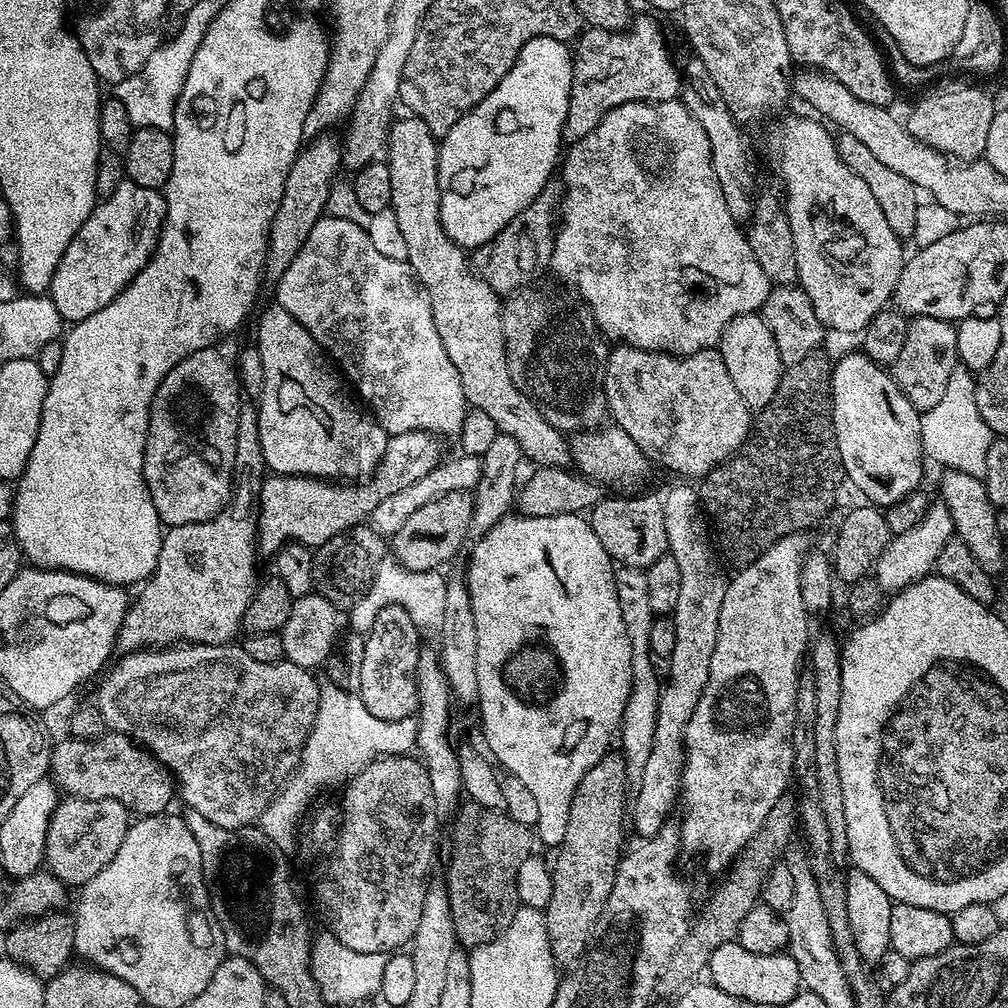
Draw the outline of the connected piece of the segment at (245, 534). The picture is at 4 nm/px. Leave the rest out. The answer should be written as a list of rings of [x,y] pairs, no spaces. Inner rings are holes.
[[[243,401],[240,405],[238,418],[238,434],[234,438],[234,466],[232,467],[232,495],[223,510],[213,520],[203,520],[202,522],[194,522],[186,526],[178,526],[177,528],[169,527],[163,533],[160,542],[160,553],[158,554],[158,562],[156,569],[152,572],[147,580],[143,581],[141,590],[137,596],[131,601],[126,618],[120,627],[120,633],[116,636],[116,648],[121,653],[127,654],[137,650],[146,648],[163,648],[165,646],[179,646],[186,644],[227,644],[235,641],[237,638],[236,631],[241,631],[244,623],[244,615],[246,614],[246,606],[250,606],[250,598],[256,593],[258,587],[258,579],[256,580],[256,556],[258,557],[258,541],[256,538],[256,518],[258,515],[258,501],[260,499],[260,487],[264,484],[266,475],[266,465],[264,463],[264,455],[262,454],[262,446],[260,445],[260,431],[258,430],[259,409],[251,401]]]

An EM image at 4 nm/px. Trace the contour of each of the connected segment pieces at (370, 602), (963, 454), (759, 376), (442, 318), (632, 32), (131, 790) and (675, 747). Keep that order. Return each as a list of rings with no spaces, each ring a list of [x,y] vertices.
[[[385,558],[379,563],[371,586],[349,609],[351,628],[355,633],[367,634],[374,624],[378,611],[390,605],[400,605],[411,616],[416,627],[438,634],[445,621],[446,578],[436,570],[414,571],[402,566],[394,558]]]
[[[957,363],[942,398],[938,398],[938,402],[934,402],[934,406],[921,415],[920,437],[924,455],[931,463],[933,460],[936,464],[945,464],[945,469],[982,478],[986,474],[986,450],[990,450],[994,433],[990,426],[986,426],[976,405],[977,383],[971,369],[964,363]]]
[[[747,312],[731,320],[722,330],[718,351],[722,354],[722,362],[726,362],[730,382],[734,382],[738,394],[742,394],[742,402],[746,402],[749,410],[765,408],[770,398],[774,398],[774,390],[778,390],[778,382],[784,376],[786,365],[763,315]]]
[[[411,114],[393,119],[388,129],[386,143],[386,163],[390,170],[390,194],[392,195],[392,209],[394,218],[398,218],[398,227],[406,238],[407,261],[416,279],[424,285],[424,292],[430,298],[430,310],[434,318],[434,326],[442,338],[442,346],[446,346],[446,354],[450,354],[450,362],[460,375],[464,397],[473,408],[481,408],[490,418],[494,418],[497,433],[513,436],[518,442],[521,453],[532,460],[537,466],[545,468],[562,468],[569,463],[569,441],[565,433],[559,432],[514,386],[514,378],[510,378],[510,370],[506,366],[506,350],[504,349],[504,331],[502,330],[502,300],[494,290],[484,281],[483,275],[468,269],[468,260],[465,249],[460,248],[442,230],[440,221],[440,191],[438,190],[438,154],[440,145],[438,137],[430,134],[426,122],[422,122]]]
[[[640,20],[622,32],[607,32],[602,28],[588,28],[575,41],[572,61],[572,89],[568,113],[564,119],[565,137],[581,140],[601,116],[612,108],[635,100],[666,102],[675,100],[682,92],[682,76],[672,65],[672,56],[664,45],[664,36],[652,20]]]
[[[108,730],[104,736],[92,741],[66,738],[50,752],[50,776],[61,793],[82,800],[117,800],[128,807],[129,813],[137,817],[159,816],[174,800],[174,778],[172,774],[150,752],[137,744],[131,736]]]
[[[680,482],[677,488],[670,489],[662,496],[666,514],[668,552],[682,570],[682,586],[678,590],[678,606],[674,613],[674,650],[666,660],[668,680],[666,676],[666,683],[660,694],[660,705],[656,711],[656,729],[650,758],[646,758],[646,766],[638,778],[640,789],[636,792],[636,801],[633,804],[631,801],[630,804],[630,820],[631,823],[632,820],[636,823],[636,832],[640,838],[661,835],[660,827],[663,826],[672,803],[677,803],[680,773],[684,770],[686,759],[684,731],[696,713],[702,690],[710,678],[710,660],[714,658],[714,646],[720,633],[718,614],[722,610],[726,580],[725,577],[720,577],[720,572],[716,569],[716,560],[712,557],[713,545],[710,543],[710,532],[702,515],[699,491],[688,484],[691,483]]]

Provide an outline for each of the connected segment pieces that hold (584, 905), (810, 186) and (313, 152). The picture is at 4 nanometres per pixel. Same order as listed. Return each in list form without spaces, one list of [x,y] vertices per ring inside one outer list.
[[[605,754],[578,782],[578,790],[570,802],[570,818],[566,822],[565,838],[556,853],[556,868],[552,872],[552,894],[548,907],[543,909],[546,934],[550,938],[550,950],[557,965],[572,966],[579,961],[596,932],[602,910],[610,898],[614,886],[616,868],[622,859],[624,844],[624,820],[626,824],[626,800],[624,804],[624,780],[626,769],[623,755]]]
[[[808,116],[786,117],[772,140],[776,172],[784,179],[783,195],[786,197],[790,234],[794,234],[796,275],[803,295],[814,302],[814,314],[818,314],[825,329],[860,334],[876,314],[889,307],[903,272],[906,253],[900,245],[903,244],[901,237],[890,230],[890,222],[886,222],[878,198],[870,194],[870,186],[866,186],[846,162],[842,162],[833,133],[828,133],[819,119],[813,119]]]
[[[321,134],[296,153],[294,162],[288,171],[286,186],[282,190],[282,202],[278,202],[278,210],[274,214],[274,222],[268,231],[268,249],[264,259],[265,281],[275,286],[286,274],[286,266],[294,262],[298,250],[310,238],[310,230],[325,215],[326,198],[330,194],[336,176],[342,172],[342,144],[332,134]]]

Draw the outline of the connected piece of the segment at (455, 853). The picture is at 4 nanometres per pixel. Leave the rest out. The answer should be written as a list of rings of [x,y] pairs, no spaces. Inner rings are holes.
[[[465,801],[453,815],[452,846],[448,868],[444,874],[444,881],[449,896],[451,916],[453,918],[456,938],[463,947],[475,948],[488,944],[496,936],[500,936],[510,926],[514,914],[520,907],[518,898],[517,876],[522,862],[533,853],[533,832],[527,824],[514,822],[507,813],[497,809],[478,806],[472,801]]]

